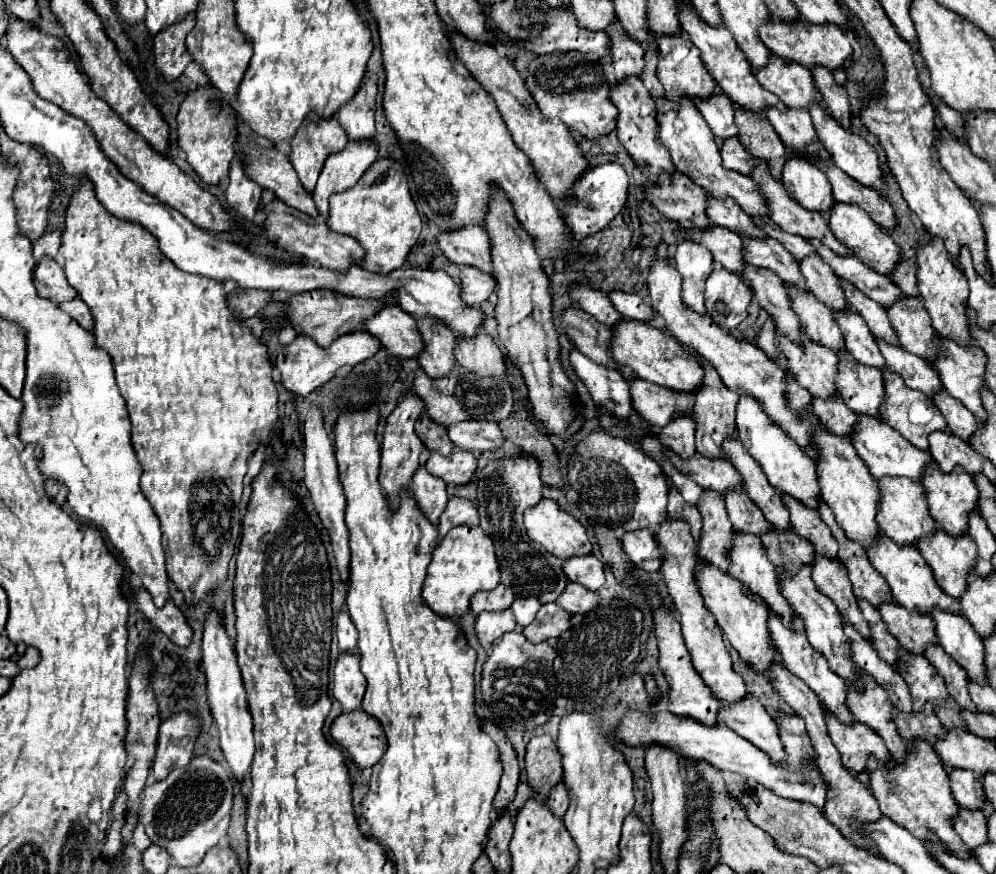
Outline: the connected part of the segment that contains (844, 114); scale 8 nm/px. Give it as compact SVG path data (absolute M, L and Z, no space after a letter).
M813 67L811 69L813 79L817 89L821 91L829 113L833 119L839 121L841 127L849 129L851 127L851 119L853 119L853 111L851 111L851 103L849 103L849 95L847 91L841 89L841 85L833 79L833 73L827 71L825 67Z

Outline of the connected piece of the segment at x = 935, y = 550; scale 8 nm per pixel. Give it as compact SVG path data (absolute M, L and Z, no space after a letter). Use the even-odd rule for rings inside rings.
M937 531L933 537L921 539L917 545L919 553L933 571L939 587L961 599L967 589L967 575L973 573L977 561L977 547L969 535L951 537L945 531Z

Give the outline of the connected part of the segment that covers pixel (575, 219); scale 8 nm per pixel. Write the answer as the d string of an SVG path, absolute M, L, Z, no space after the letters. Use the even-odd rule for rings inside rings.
M605 163L587 169L585 175L575 183L573 197L565 203L565 223L569 225L571 235L587 237L603 231L609 225L609 221L625 207L627 193L629 193L629 177L621 165Z

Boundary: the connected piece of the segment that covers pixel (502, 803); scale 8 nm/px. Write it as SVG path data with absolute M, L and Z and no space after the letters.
M483 721L481 727L497 743L497 747L501 751L501 759L503 759L503 777L501 777L499 791L497 791L495 801L493 801L497 813L501 815L513 803L513 797L515 797L515 791L517 791L517 783L519 783L517 753L513 749L511 741L505 737L505 733L499 727L495 727L493 721Z

